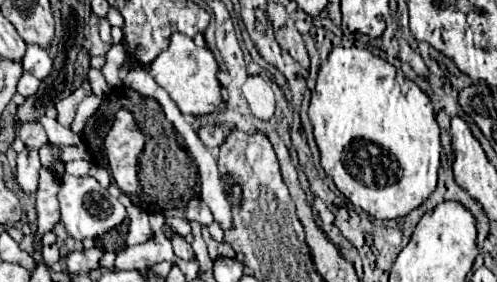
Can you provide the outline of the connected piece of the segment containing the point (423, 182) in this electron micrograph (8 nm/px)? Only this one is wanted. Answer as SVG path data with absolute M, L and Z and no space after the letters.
M335 46L327 60L321 62L321 68L319 68L319 76L317 76L317 86L311 94L311 104L308 108L309 120L311 120L311 126L313 126L313 136L315 136L315 142L319 146L319 152L321 152L321 166L323 170L327 172L329 178L333 178L337 190L341 194L345 194L345 198L353 204L353 206L359 206L363 208L367 214L371 214L373 218L379 218L379 220L391 220L391 218L401 218L405 214L409 214L411 210L415 210L417 206L421 206L429 196L431 192L435 190L437 186L437 172L440 169L440 152L441 152L441 139L440 128L437 126L437 120L435 120L435 114L433 114L433 106L431 106L431 100L427 98L425 92L421 92L421 88L411 82L409 78L405 78L405 74L401 72L401 68L395 68L391 66L387 60L371 54L369 50L365 48L343 48L343 46Z

